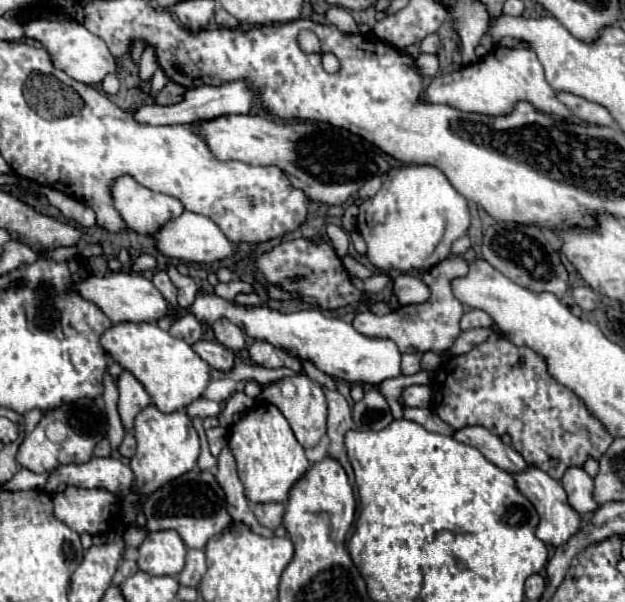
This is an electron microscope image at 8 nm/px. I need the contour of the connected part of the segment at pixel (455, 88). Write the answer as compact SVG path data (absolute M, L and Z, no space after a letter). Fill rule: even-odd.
M495 45L483 59L467 65L449 75L435 77L425 89L427 103L443 103L461 111L473 111L483 115L509 115L519 101L531 103L537 111L547 115L571 115L569 109L555 97L555 91L545 79L543 65L537 53L529 47L503 47Z

